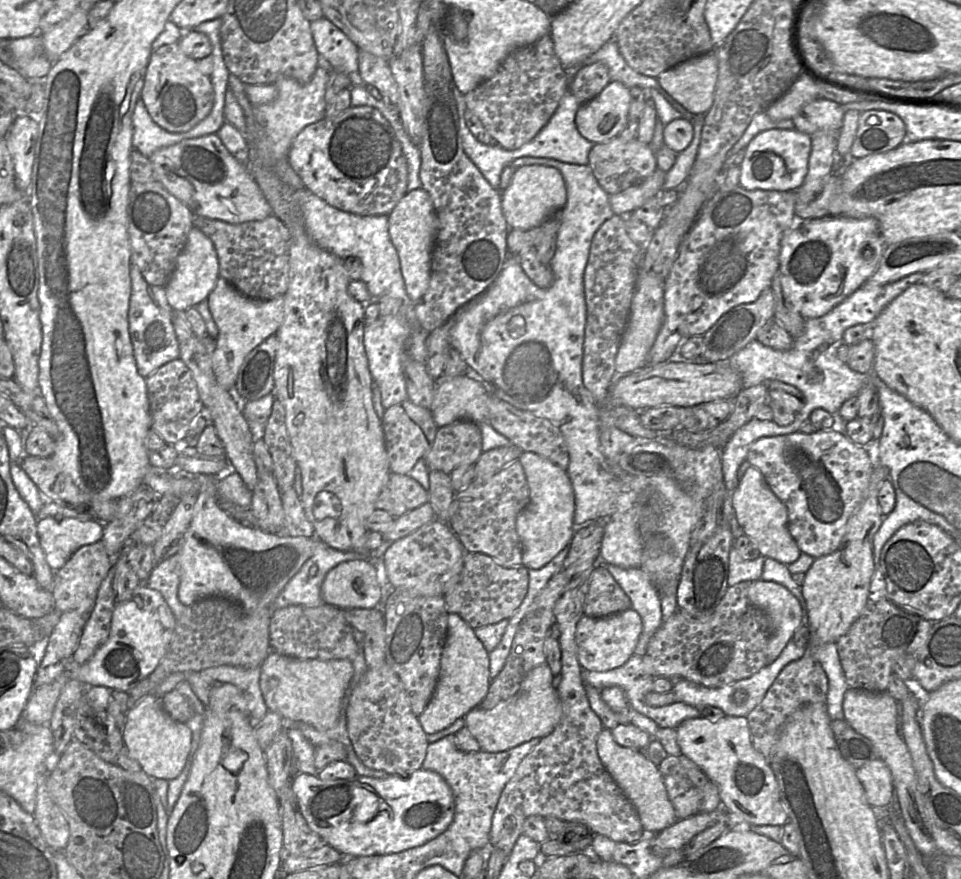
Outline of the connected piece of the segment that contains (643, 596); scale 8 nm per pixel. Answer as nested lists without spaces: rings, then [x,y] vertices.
[[[599,560],[624,590],[633,608],[641,617],[642,632],[634,655],[644,656],[647,646],[663,622],[661,595],[641,568],[623,568]]]

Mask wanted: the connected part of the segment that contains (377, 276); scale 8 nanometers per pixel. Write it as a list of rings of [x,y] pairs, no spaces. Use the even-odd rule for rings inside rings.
[[[306,188],[295,190],[293,198],[299,203],[306,233],[319,248],[327,250],[341,258],[355,256],[361,260],[362,280],[371,299],[377,299],[384,293],[400,297],[404,302],[415,303],[407,295],[400,269],[398,253],[391,242],[388,232],[388,215],[359,215],[331,206]]]

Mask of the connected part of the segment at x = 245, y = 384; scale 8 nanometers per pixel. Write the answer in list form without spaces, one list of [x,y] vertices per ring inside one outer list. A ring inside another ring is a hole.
[[[272,334],[245,356],[235,383],[235,389],[242,401],[258,400],[272,392],[276,348],[277,337]]]

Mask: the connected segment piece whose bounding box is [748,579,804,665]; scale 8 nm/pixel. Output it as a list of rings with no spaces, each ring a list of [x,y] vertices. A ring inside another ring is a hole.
[[[761,579],[751,581],[748,599],[770,620],[770,637],[766,650],[766,665],[773,663],[804,623],[800,601],[782,584]]]

